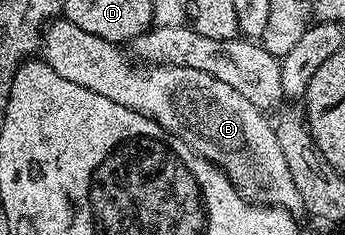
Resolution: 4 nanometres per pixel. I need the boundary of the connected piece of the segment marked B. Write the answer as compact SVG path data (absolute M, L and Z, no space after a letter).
M65 18L56 19L46 25L45 40L51 44L59 40L59 52L46 53L45 59L57 74L61 74L61 78L65 78L65 82L77 82L77 86L85 86L101 94L101 98L109 98L109 102L117 102L129 110L145 114L150 120L156 120L165 131L172 132L174 136L185 141L195 151L196 156L208 160L210 164L216 164L231 179L231 185L244 200L285 208L292 214L303 208L301 194L297 194L297 186L293 186L289 166L281 155L281 145L277 142L272 121L263 117L266 116L264 109L253 106L253 102L249 102L245 94L233 90L233 86L221 82L221 78L213 78L213 74L205 74L205 70L193 70L189 66L136 62L130 55L127 57L123 53L124 49L120 45L105 42L105 38L97 38L81 30L81 26L73 26L73 22Z

